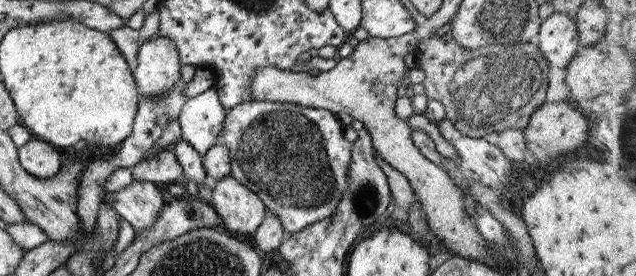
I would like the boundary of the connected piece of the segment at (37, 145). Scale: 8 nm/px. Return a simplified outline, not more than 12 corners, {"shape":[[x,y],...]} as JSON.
{"shape":[[29,139],[16,149],[31,176],[49,178],[61,168],[51,143]]}

